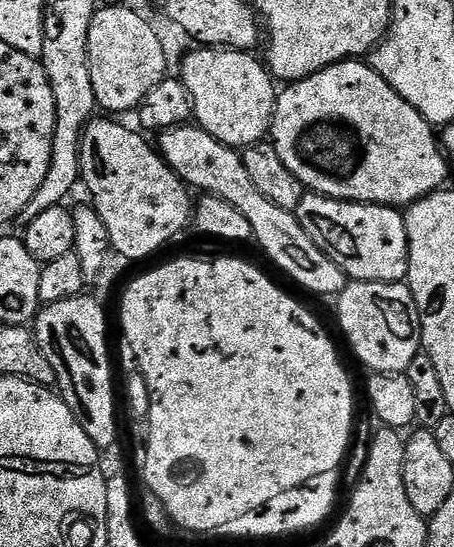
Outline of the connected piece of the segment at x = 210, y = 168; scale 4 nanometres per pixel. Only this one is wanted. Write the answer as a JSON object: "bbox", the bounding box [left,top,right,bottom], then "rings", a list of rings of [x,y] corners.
{"bbox":[160,125,347,296],"rings":[[[196,125],[173,127],[164,132],[160,139],[161,158],[169,164],[181,182],[193,189],[198,187],[201,193],[219,197],[239,209],[239,213],[247,217],[247,225],[251,225],[255,243],[265,250],[266,257],[283,274],[290,275],[303,290],[313,295],[340,296],[347,286],[345,271],[339,269],[339,265],[335,265],[335,261],[331,261],[331,257],[327,257],[327,253],[323,253],[323,249],[319,249],[311,237],[307,237],[294,212],[267,201],[267,197],[255,189],[241,155],[234,148],[215,141],[215,137]]]}

